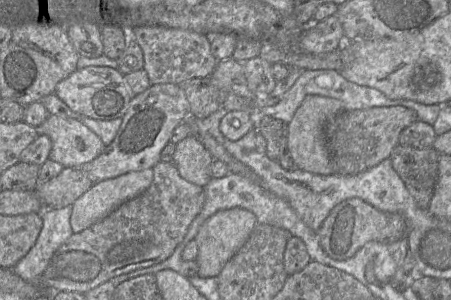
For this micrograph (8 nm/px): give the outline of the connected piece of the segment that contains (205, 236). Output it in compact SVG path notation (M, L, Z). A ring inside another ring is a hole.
M238 207L220 210L208 218L195 236L198 243L197 275L203 278L218 277L225 264L246 243L257 225L258 221L253 212Z

